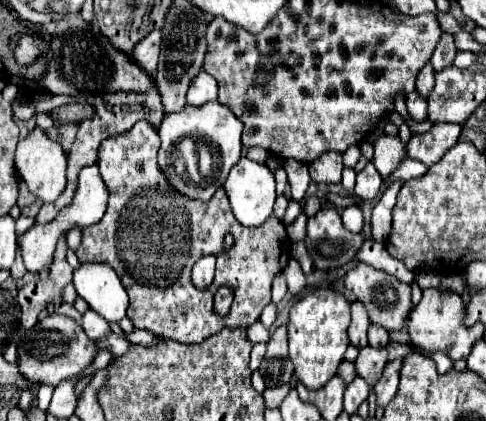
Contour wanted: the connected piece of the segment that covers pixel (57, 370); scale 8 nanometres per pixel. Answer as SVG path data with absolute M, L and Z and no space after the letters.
M50 314L22 334L18 344L18 368L20 374L30 382L58 386L62 380L82 374L94 362L96 354L96 342L86 336L78 322L62 314Z

